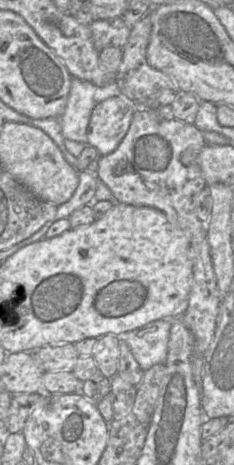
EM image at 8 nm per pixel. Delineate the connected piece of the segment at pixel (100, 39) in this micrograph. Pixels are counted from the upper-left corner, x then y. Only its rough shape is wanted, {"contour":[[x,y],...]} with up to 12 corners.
{"contour":[[121,17],[89,25],[95,48],[123,48],[131,33]]}

